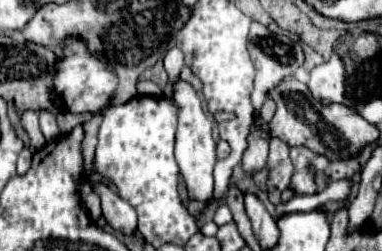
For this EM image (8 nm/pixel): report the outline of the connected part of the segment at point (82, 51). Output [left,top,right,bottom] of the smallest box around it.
[54,35,118,113]

